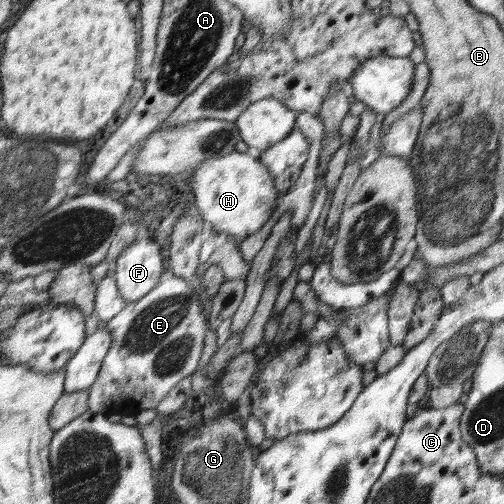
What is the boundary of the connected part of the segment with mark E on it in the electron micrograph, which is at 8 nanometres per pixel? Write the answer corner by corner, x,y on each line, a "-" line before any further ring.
167,276
161,283
150,293
138,302
130,303
116,318
109,322
109,329
113,334
113,345
103,364
100,376
94,387
91,389
91,410
96,413
122,414
124,416
138,417
139,414
146,409
156,409
163,403
163,400
171,394
174,388
179,387
182,380
186,380
188,376
194,376
199,372
204,354
204,347
207,346
207,334
210,330
210,317
205,314
205,306
197,295
195,288
181,276

